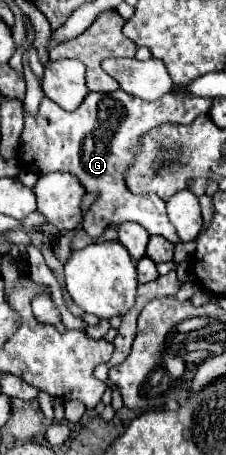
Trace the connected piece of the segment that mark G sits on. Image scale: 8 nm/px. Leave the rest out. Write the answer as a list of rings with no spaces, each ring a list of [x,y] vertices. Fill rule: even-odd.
[[[116,90],[108,94],[88,92],[78,110],[66,112],[52,100],[44,98],[36,116],[24,110],[24,128],[18,142],[20,160],[25,169],[35,174],[50,174],[56,170],[70,172],[78,178],[86,192],[97,196],[94,205],[84,215],[83,229],[90,236],[100,236],[110,224],[138,222],[146,228],[148,234],[158,234],[178,244],[180,238],[166,216],[164,202],[156,194],[132,194],[126,188],[124,172],[128,170],[128,166],[132,166],[134,156],[140,152],[142,138],[144,134],[148,134],[150,128],[168,122],[188,124],[198,114],[206,114],[210,110],[210,102],[210,98],[178,96],[174,92],[164,94],[164,98],[160,100],[146,102],[126,94],[124,90]]]

